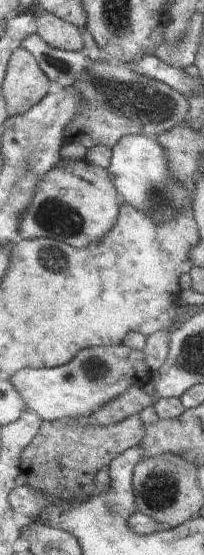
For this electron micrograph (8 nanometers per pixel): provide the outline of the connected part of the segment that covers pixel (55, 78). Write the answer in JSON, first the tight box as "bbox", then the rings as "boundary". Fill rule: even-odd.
{"bbox":[20,34,93,88],"boundary":[[[37,34],[29,35],[21,41],[20,47],[27,49],[45,76],[58,87],[68,88],[79,79],[83,81],[83,73],[88,73],[93,61],[83,49],[67,52],[49,47]]]}

